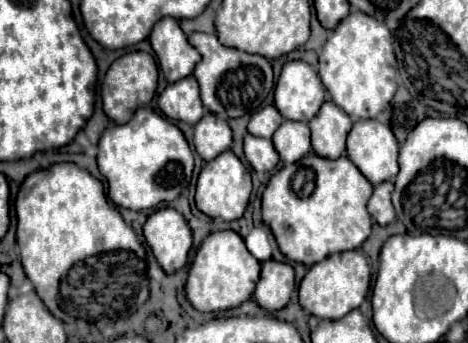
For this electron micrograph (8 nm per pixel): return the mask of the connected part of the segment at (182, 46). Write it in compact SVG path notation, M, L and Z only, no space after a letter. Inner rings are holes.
M173 18L159 20L149 36L149 42L169 84L189 76L199 62L199 52L191 48L187 36L179 28L179 22Z

